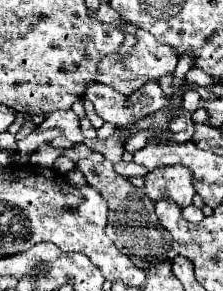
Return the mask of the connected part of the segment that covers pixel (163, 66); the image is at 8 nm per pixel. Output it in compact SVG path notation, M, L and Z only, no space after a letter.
M138 29L138 45L134 51L124 59L128 69L128 79L142 79L142 81L158 81L166 73L172 73L178 63L178 53L174 47L166 47L158 43L154 35L148 31Z

